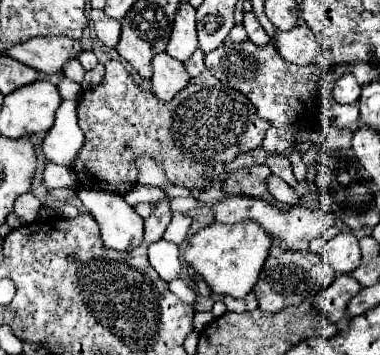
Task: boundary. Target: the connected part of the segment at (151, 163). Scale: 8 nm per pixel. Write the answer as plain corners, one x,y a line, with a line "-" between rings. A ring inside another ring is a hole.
137,156
135,164
137,164
137,172
139,172
139,176
137,176
137,184
141,184
141,186
155,186
155,188
161,188
169,198
191,196
189,190
179,188
177,184
171,184
171,182
167,180
165,170
163,170
163,166
161,166
157,160
153,160
153,158
149,158
149,156

